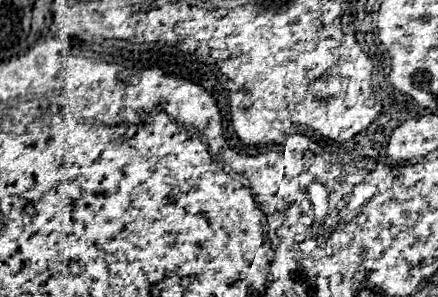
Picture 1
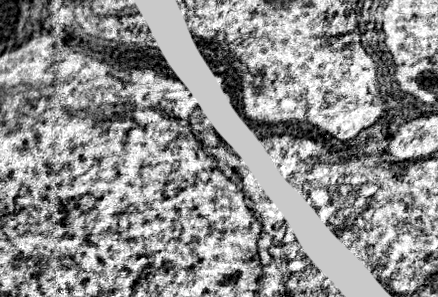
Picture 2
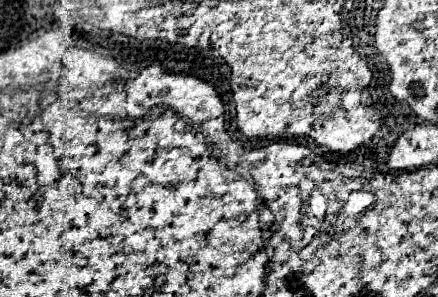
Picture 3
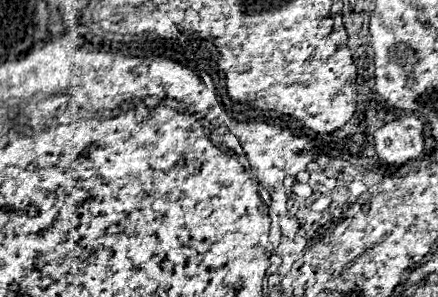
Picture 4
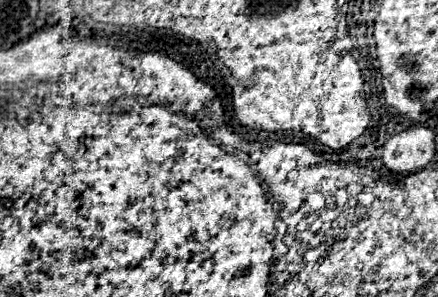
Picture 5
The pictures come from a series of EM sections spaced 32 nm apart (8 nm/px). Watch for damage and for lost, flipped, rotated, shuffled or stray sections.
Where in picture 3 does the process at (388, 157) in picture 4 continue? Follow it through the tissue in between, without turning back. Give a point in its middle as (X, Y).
(414, 149)

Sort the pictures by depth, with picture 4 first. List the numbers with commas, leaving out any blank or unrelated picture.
4, 5, 2, 1, 3

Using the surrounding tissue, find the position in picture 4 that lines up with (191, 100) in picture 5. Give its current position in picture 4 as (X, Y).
(197, 101)

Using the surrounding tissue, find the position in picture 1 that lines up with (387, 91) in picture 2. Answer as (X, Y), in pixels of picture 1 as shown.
(378, 91)

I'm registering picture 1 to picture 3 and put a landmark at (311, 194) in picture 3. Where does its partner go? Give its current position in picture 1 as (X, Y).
(313, 186)

